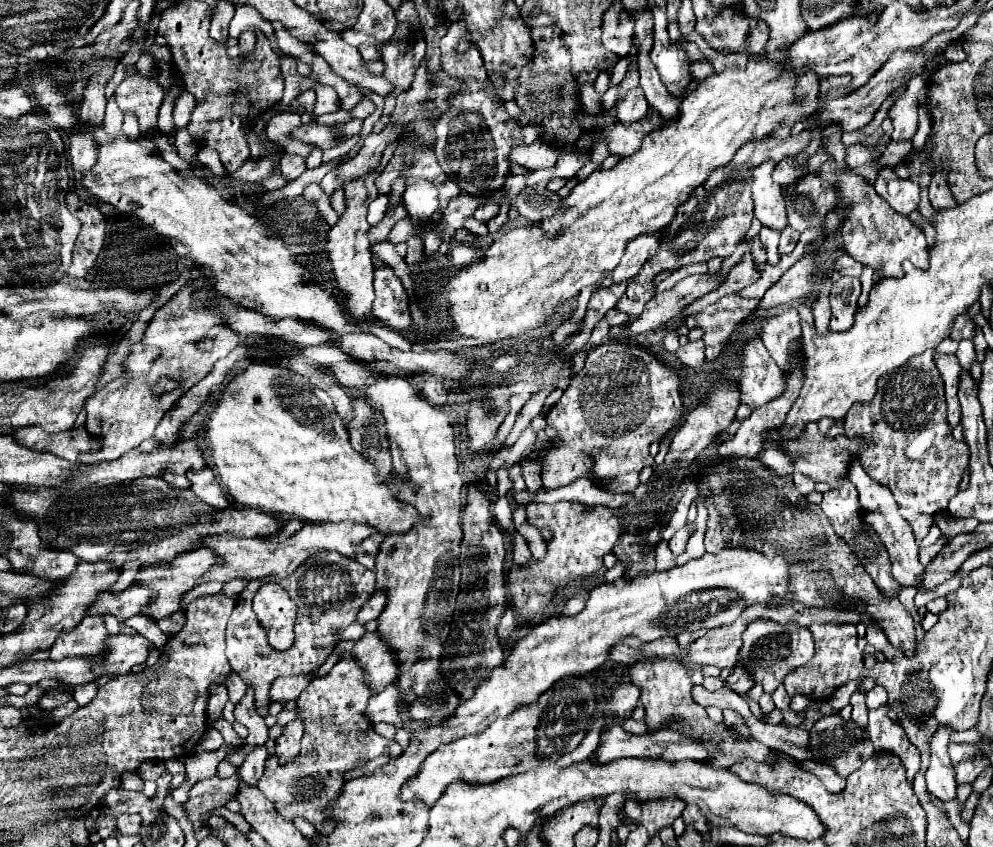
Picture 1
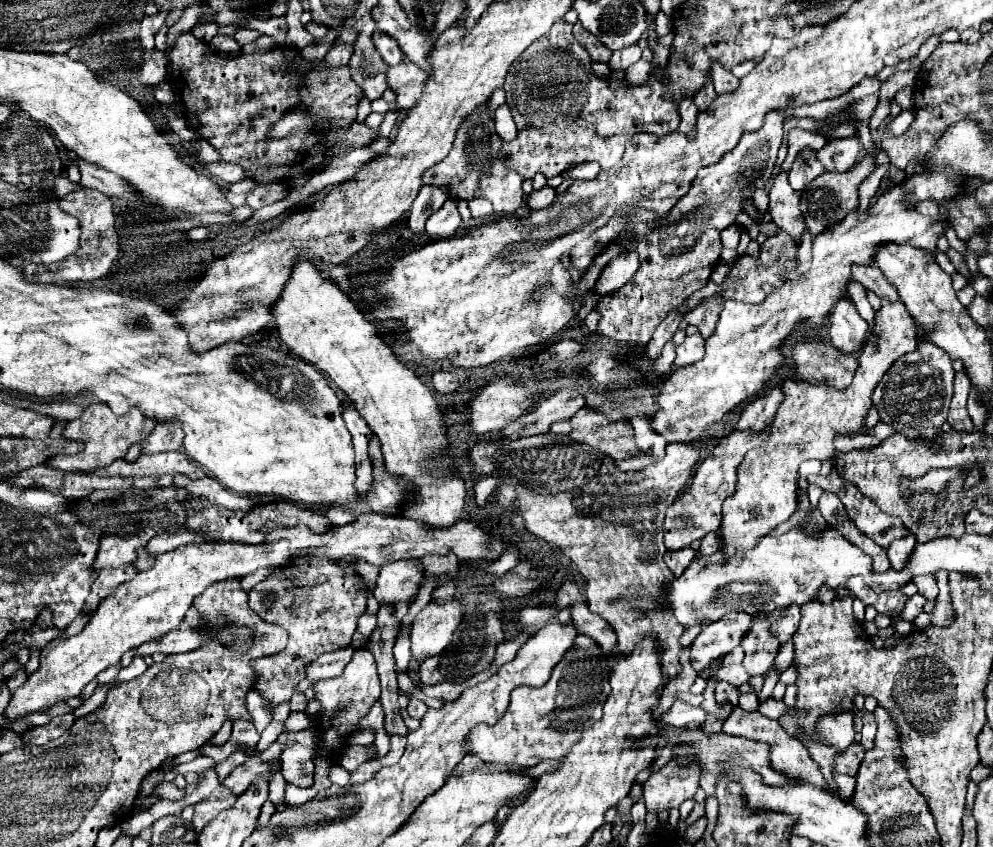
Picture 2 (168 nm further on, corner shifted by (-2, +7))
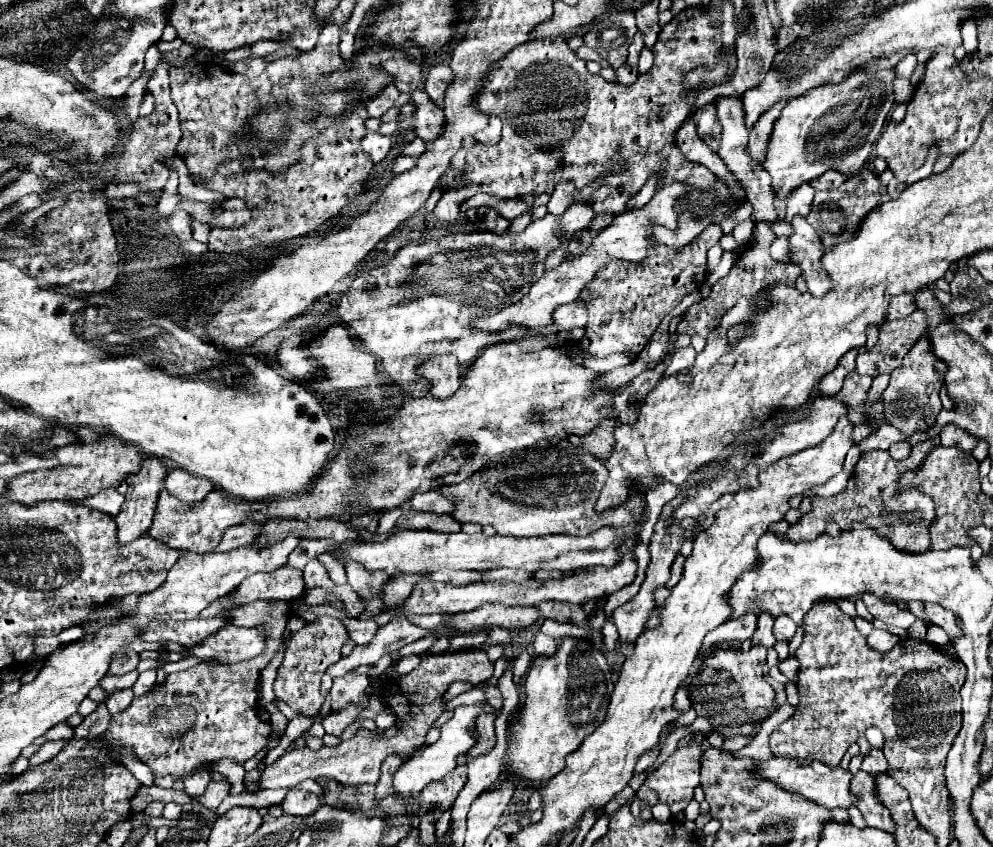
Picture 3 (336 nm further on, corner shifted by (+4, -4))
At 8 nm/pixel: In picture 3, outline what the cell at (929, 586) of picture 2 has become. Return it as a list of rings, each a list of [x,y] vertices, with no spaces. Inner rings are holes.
[[[924,603],[924,613],[926,613],[926,617],[928,617],[932,623],[940,625],[950,637],[958,637],[958,635],[960,635],[960,629],[958,629],[956,623],[954,623],[952,611],[948,611],[948,609],[940,607],[940,605]]]

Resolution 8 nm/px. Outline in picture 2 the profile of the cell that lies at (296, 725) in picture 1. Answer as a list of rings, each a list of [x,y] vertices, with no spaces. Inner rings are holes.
[[[288,744],[282,750],[282,776],[288,784],[308,788],[314,782],[312,750],[300,744]]]

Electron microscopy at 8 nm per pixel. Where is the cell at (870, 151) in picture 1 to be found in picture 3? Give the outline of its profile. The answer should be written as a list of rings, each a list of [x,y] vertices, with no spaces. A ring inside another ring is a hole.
[[[828,169],[822,177],[818,177],[818,179],[814,179],[810,185],[814,187],[814,189],[832,189],[832,187],[838,187],[840,183],[844,183],[844,175],[840,175],[838,171],[832,171],[832,169]]]

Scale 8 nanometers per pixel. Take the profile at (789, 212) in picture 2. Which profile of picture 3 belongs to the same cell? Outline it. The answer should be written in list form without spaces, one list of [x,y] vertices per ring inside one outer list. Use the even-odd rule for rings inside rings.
[[[800,215],[790,221],[790,227],[792,233],[788,235],[788,243],[792,265],[798,265],[802,269],[802,277],[806,279],[808,291],[820,297],[824,295],[824,291],[828,291],[828,277],[820,267],[820,255],[824,253],[820,237]]]

